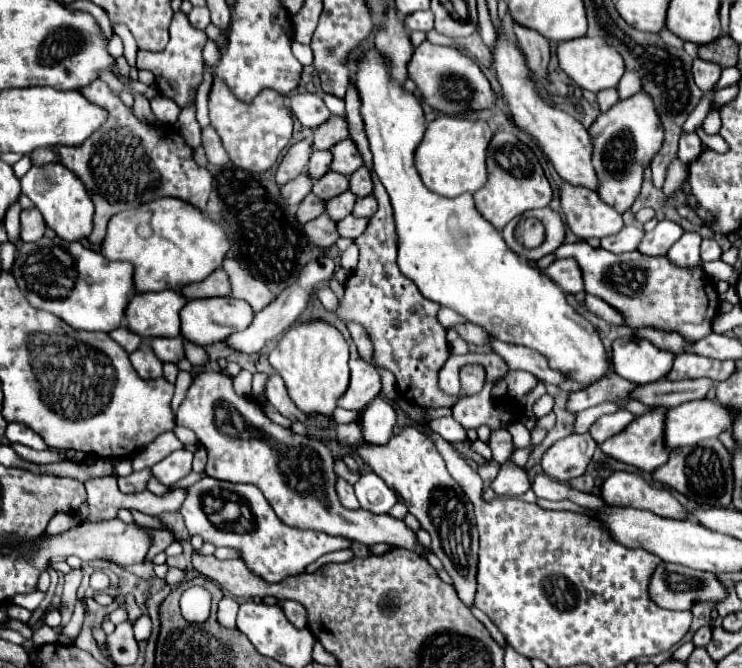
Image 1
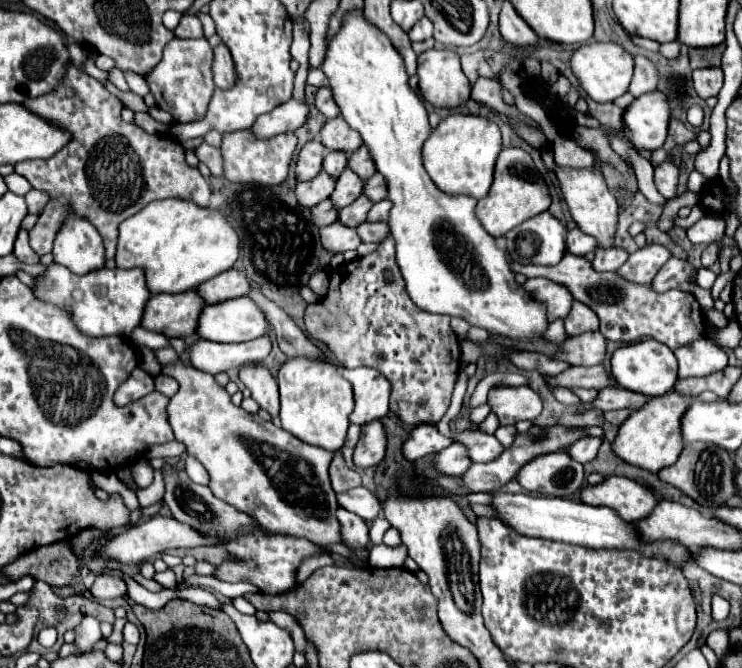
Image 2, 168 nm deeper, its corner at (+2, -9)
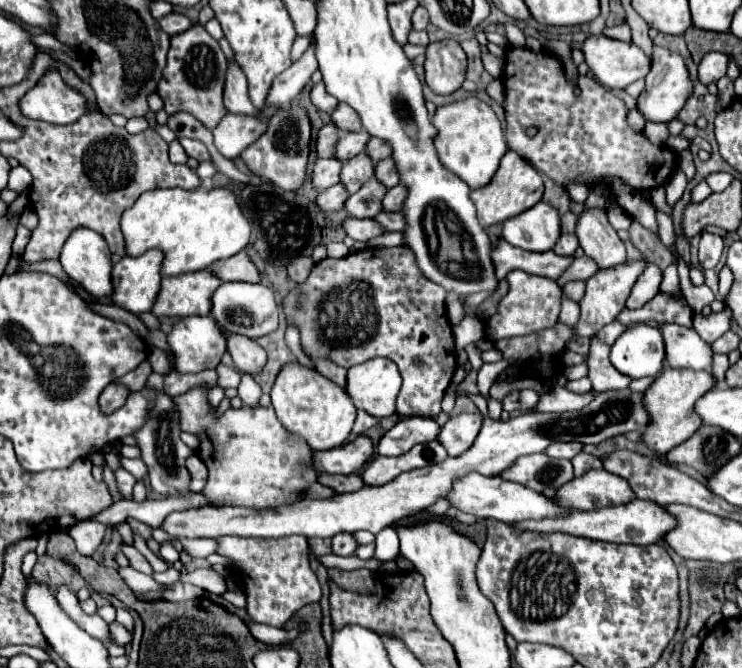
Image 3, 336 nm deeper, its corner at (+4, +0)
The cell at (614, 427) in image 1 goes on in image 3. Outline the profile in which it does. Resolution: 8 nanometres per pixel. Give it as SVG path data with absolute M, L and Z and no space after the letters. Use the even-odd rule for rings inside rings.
M556 442L554 446L550 446L544 454L550 458L566 458L572 460L584 446L578 442Z

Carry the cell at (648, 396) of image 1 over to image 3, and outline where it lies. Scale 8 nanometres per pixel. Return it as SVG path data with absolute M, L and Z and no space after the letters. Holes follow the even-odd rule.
M552 386L552 390L544 392L538 400L538 404L532 410L538 412L570 412L570 410L582 410L590 404L594 398L594 392L586 394L574 394L562 386Z

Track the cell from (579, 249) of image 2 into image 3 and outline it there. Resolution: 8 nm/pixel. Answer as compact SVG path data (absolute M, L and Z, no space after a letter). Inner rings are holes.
M562 234L556 246L552 248L558 256L572 256L574 250L578 248L578 238L574 234Z

